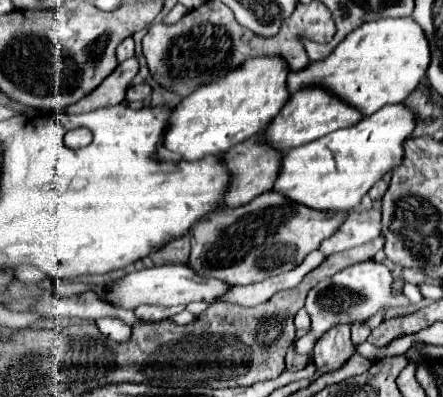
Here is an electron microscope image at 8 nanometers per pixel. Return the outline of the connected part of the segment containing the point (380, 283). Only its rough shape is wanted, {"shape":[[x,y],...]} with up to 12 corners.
{"shape":[[359,262],[311,288],[311,328],[297,340],[309,354],[339,322],[407,306],[391,292],[385,264]]}

